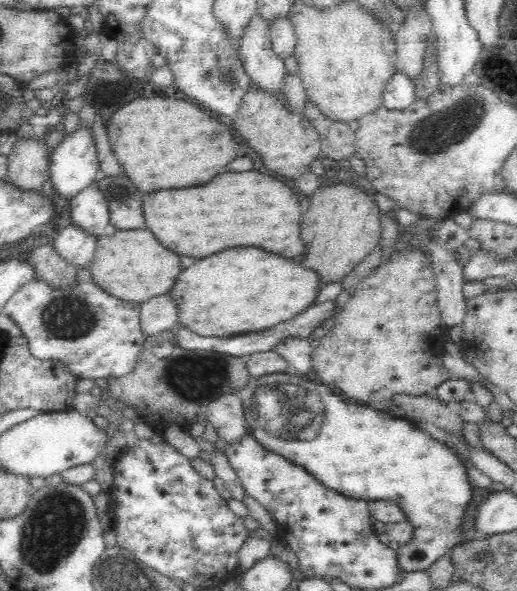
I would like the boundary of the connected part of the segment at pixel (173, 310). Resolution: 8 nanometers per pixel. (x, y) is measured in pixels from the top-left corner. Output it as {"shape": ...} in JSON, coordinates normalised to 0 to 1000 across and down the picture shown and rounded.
{"shape":[[[327,496],[277,509],[271,516],[271,555],[279,569],[333,560],[344,552],[344,518]]]}

